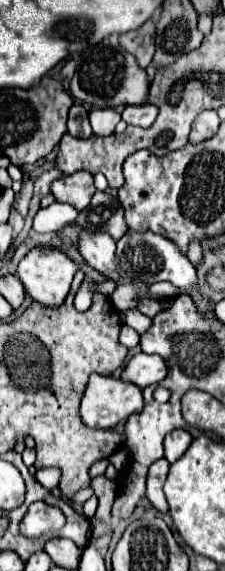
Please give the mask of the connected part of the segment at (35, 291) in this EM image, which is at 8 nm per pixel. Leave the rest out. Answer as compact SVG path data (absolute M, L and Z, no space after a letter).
M34 247L18 265L18 279L26 293L48 307L60 305L72 285L76 263L56 247Z

